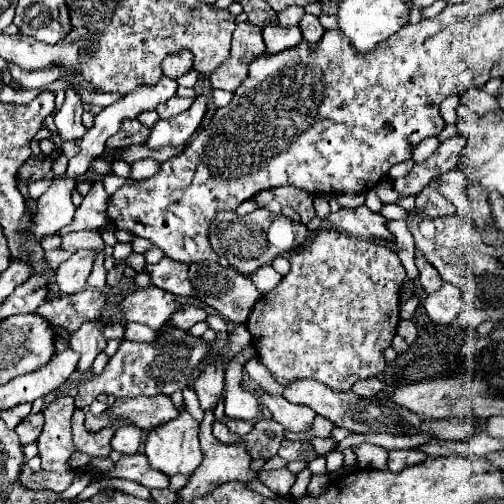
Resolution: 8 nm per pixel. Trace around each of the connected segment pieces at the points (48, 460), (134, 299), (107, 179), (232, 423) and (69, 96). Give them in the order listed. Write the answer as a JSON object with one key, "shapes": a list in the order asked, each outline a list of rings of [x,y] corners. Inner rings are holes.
{"shapes":[[[[62,394],[44,408],[46,424],[40,438],[36,440],[44,470],[58,474],[72,472],[72,468],[68,466],[68,458],[74,454],[72,426],[70,426],[72,412],[74,412],[74,398],[66,394]]],[[[146,286],[126,296],[126,302],[122,302],[122,316],[126,322],[140,322],[152,330],[160,330],[180,306],[182,302],[178,296],[156,286]]],[[[108,174],[108,176],[104,176],[104,180],[102,180],[108,196],[113,195],[118,188],[124,186],[124,182],[126,182],[126,178],[120,178],[120,176],[114,176],[114,174]]],[[[226,420],[226,426],[228,426],[228,430],[232,434],[238,434],[240,438],[244,438],[254,428],[254,424],[252,422],[246,422],[246,420]]],[[[66,90],[66,100],[56,114],[56,128],[62,142],[76,142],[84,136],[86,128],[82,124],[82,112],[80,96],[74,90]]]]}

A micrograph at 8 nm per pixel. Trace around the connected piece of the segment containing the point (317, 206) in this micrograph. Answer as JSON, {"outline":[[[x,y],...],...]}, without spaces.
{"outline":[[[315,196],[313,200],[313,206],[316,212],[316,216],[320,219],[325,219],[326,216],[328,217],[328,215],[331,213],[329,201],[328,199],[326,200],[323,197],[325,196]]]}

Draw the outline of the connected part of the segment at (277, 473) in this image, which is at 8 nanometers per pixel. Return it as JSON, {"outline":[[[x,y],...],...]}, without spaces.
{"outline":[[[288,468],[282,470],[260,470],[258,472],[258,480],[268,486],[272,492],[276,492],[278,496],[288,496],[292,484],[296,482],[296,474],[292,474]]]}

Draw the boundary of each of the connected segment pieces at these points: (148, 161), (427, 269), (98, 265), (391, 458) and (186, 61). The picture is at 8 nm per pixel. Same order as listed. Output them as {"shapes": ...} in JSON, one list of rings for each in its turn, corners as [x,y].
{"shapes":[[[[144,158],[144,160],[136,160],[130,164],[130,178],[132,180],[142,180],[142,178],[150,178],[158,172],[158,162],[152,158]]],[[[416,254],[416,258],[414,258],[414,260],[416,260],[418,272],[420,272],[418,280],[420,280],[420,284],[422,284],[424,292],[426,292],[426,294],[430,294],[430,292],[440,290],[440,286],[442,286],[444,282],[442,282],[442,278],[440,278],[438,270],[436,270],[432,264],[428,264],[428,262],[422,258],[422,254]]],[[[100,250],[96,254],[96,258],[94,258],[94,268],[92,268],[90,276],[88,276],[88,284],[92,288],[98,288],[98,290],[102,290],[106,286],[106,270],[102,268],[102,262],[104,262],[104,252]]],[[[390,450],[388,454],[388,470],[400,472],[406,466],[414,466],[418,462],[424,462],[426,456],[422,450]]],[[[178,50],[176,54],[168,54],[168,58],[164,58],[162,62],[162,72],[168,78],[178,78],[182,74],[186,74],[192,68],[194,56],[190,50]]]]}

